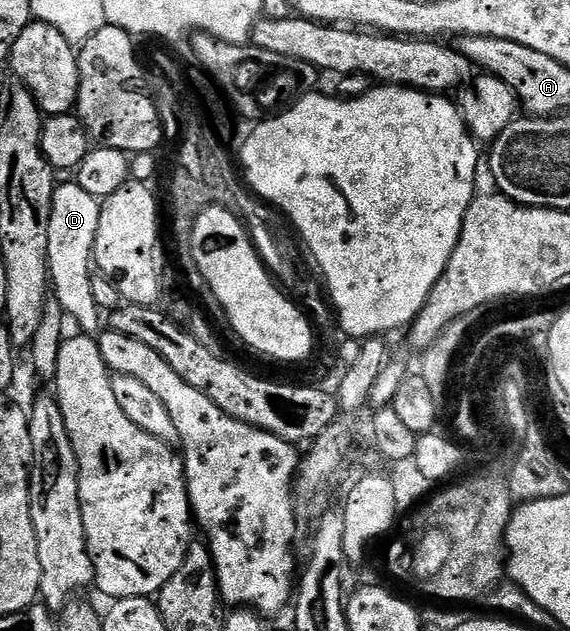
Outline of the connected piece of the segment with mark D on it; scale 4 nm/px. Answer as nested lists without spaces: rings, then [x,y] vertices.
[[[74,181],[56,185],[53,189],[47,230],[51,292],[66,315],[72,321],[76,320],[79,326],[77,328],[90,336],[100,331],[101,309],[95,304],[94,293],[91,292],[93,246],[95,233],[98,231],[100,211],[100,201],[90,193],[84,192],[83,188],[79,188]]]

